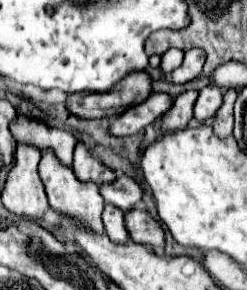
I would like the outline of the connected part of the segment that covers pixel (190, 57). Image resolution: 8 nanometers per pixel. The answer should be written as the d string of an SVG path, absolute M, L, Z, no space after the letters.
M201 48L185 50L185 58L183 58L181 66L171 72L171 80L175 84L185 84L189 80L195 80L197 76L201 76L203 62L205 62L205 52Z

